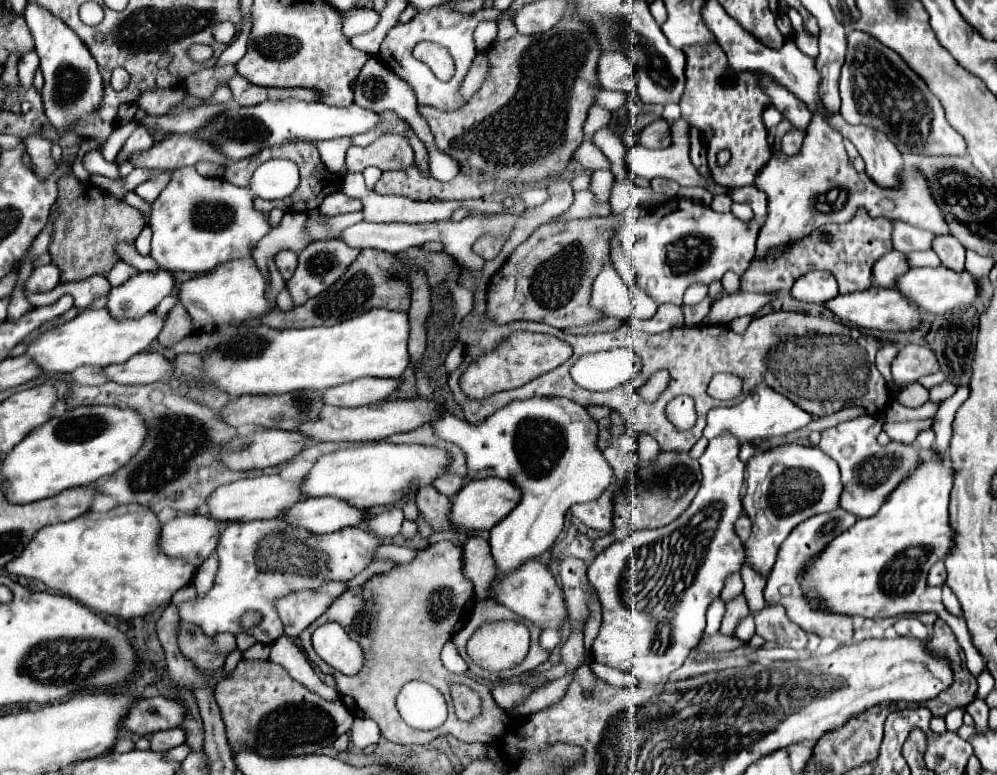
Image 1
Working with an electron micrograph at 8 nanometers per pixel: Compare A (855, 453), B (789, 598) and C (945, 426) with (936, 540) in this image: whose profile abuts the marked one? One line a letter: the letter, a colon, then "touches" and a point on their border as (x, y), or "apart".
A: touches (893, 490)
B: touches (813, 558)
C: touches (938, 454)

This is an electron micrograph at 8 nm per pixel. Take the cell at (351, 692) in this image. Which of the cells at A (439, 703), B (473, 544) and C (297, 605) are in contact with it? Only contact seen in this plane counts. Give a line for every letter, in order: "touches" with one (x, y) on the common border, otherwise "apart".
A: touches (398, 709)
B: touches (466, 575)
C: touches (331, 603)

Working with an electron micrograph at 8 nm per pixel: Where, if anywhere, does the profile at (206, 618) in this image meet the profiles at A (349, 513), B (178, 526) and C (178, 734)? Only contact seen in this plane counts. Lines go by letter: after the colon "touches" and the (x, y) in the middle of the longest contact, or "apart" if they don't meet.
A: touches (319, 533)
B: touches (219, 538)
C: apart

